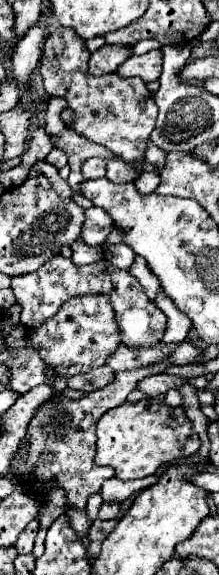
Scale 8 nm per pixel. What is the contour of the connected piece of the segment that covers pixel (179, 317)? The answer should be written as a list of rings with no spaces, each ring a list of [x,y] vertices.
[[[160,289],[160,303],[156,305],[166,317],[168,317],[168,327],[164,333],[164,343],[182,343],[192,327],[192,321],[172,303],[172,299],[168,299],[168,295],[162,293]]]

